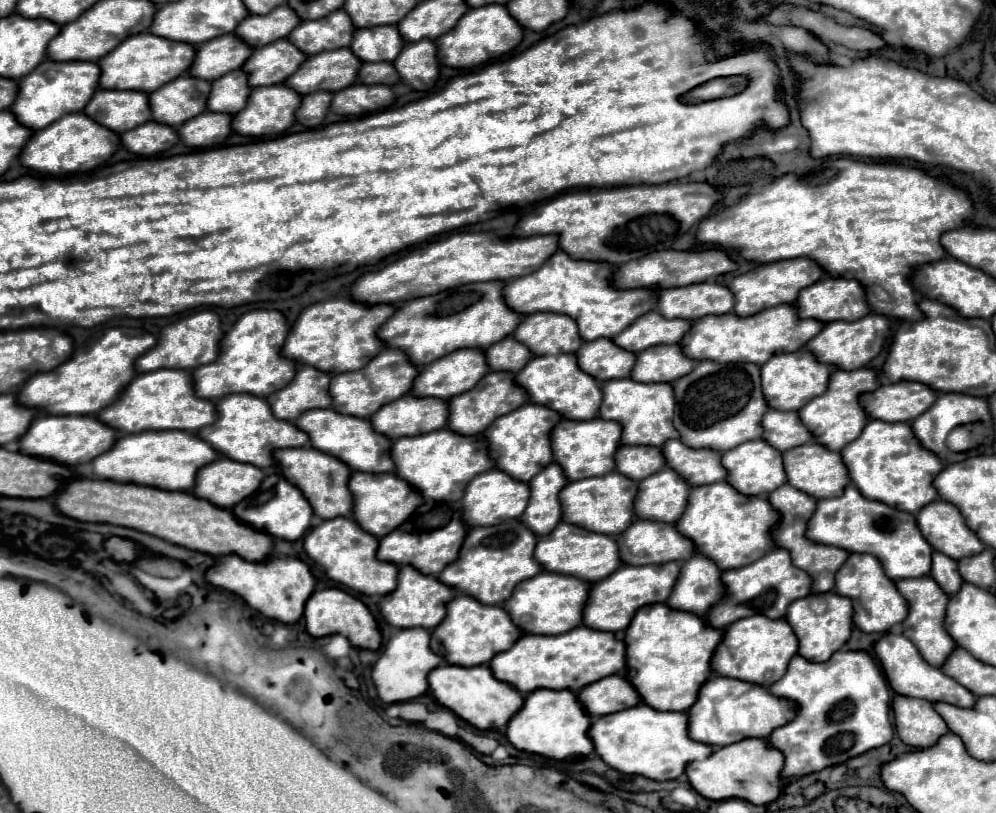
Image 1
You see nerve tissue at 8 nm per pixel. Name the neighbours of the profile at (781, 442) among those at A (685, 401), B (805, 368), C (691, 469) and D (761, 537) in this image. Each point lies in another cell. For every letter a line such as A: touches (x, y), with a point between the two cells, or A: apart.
A: touches (762, 424)
B: touches (782, 410)
C: apart
D: apart

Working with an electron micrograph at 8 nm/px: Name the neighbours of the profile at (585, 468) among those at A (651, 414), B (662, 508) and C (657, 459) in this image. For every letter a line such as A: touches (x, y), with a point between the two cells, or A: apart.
A: touches (617, 422)
B: apart
C: touches (615, 455)

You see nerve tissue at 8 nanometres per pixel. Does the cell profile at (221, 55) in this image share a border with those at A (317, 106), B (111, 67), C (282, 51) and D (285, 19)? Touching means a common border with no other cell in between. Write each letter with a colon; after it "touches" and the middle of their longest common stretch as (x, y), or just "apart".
A: apart
B: touches (193, 60)
C: touches (248, 58)
D: touches (243, 40)

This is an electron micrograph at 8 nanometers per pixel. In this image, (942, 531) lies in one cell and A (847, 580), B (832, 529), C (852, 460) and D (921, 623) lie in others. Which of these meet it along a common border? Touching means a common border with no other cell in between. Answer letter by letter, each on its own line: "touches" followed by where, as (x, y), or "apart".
A: apart
B: touches (923, 533)
C: touches (927, 504)
D: apart

